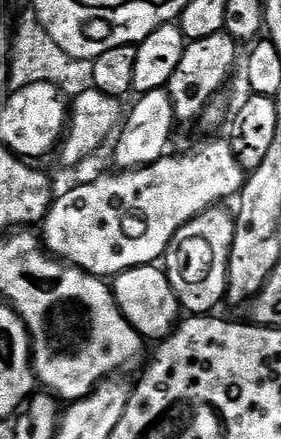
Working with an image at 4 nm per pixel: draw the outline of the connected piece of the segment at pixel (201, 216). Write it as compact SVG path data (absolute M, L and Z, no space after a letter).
M221 205L210 207L187 221L187 225L171 237L163 256L163 270L171 281L171 289L175 289L177 300L190 316L216 312L216 307L226 302L229 293L227 269L237 225L234 216L223 208Z

